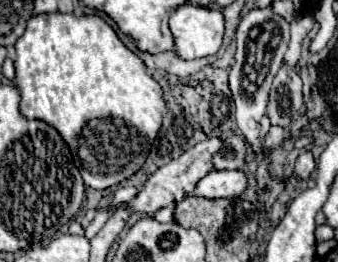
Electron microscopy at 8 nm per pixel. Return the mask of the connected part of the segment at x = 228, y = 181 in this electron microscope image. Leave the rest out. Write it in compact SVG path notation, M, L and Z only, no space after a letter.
M209 171L197 185L193 195L205 199L237 197L247 187L247 175L243 171Z

